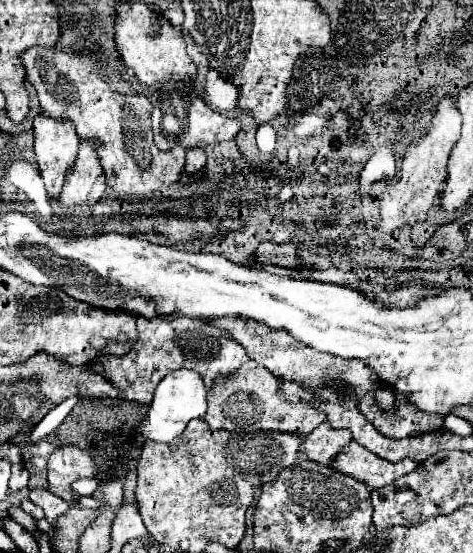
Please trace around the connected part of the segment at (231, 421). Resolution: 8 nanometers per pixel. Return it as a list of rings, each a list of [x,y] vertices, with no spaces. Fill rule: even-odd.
[[[249,360],[243,364],[241,372],[235,372],[235,376],[227,380],[219,380],[215,388],[211,388],[209,396],[209,408],[205,414],[205,422],[213,430],[231,430],[231,432],[249,432],[249,430],[277,430],[277,432],[299,432],[301,438],[307,436],[307,432],[313,432],[317,424],[323,422],[323,412],[309,406],[307,402],[285,402],[277,378],[269,374],[263,366]]]

